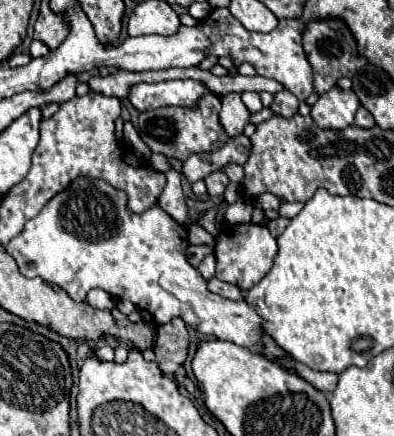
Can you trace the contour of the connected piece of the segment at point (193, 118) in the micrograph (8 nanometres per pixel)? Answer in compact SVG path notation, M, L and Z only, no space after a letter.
M212 93L204 95L200 107L196 109L186 109L186 107L160 107L154 111L144 111L138 117L138 127L140 127L140 137L142 141L154 151L162 153L170 159L180 159L186 161L192 153L212 152L220 149L226 141L228 135L224 133L220 121L220 99Z

